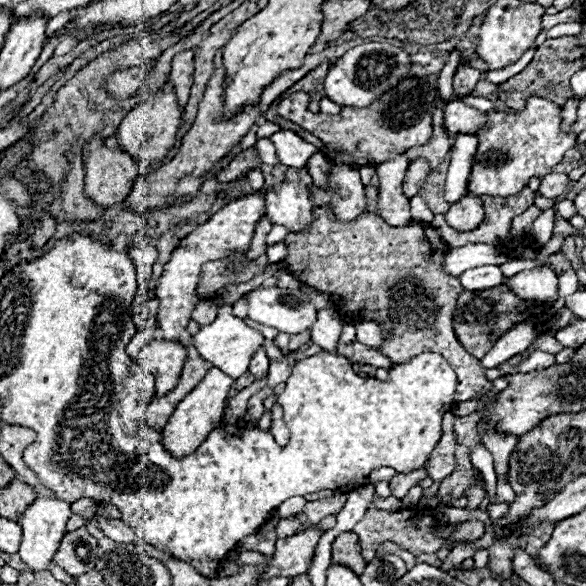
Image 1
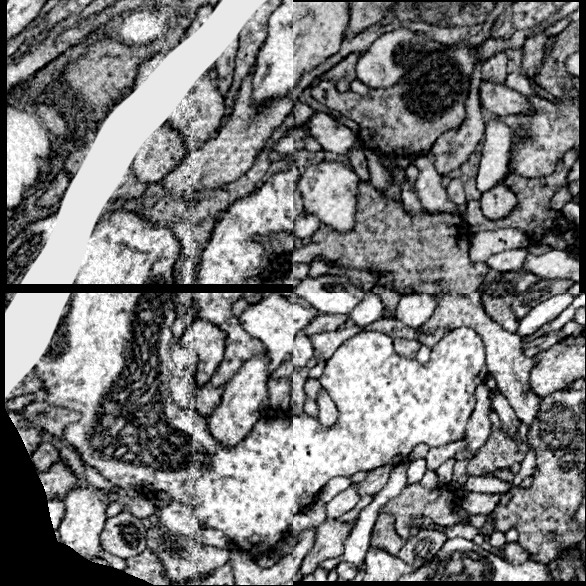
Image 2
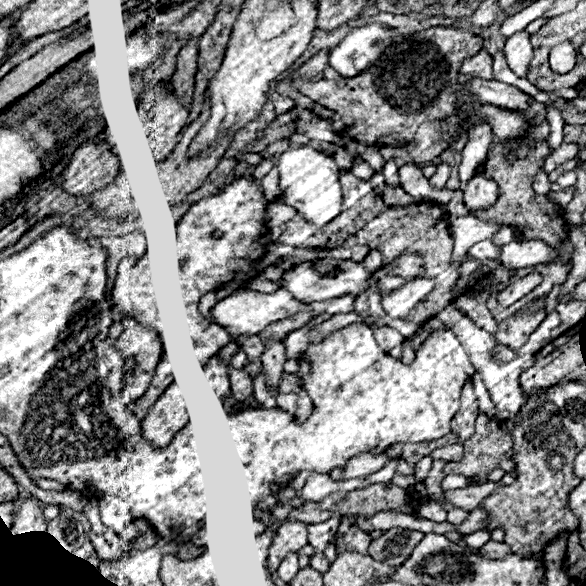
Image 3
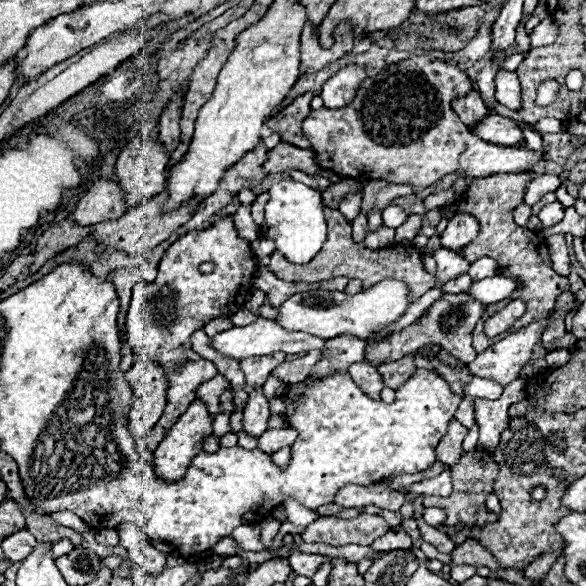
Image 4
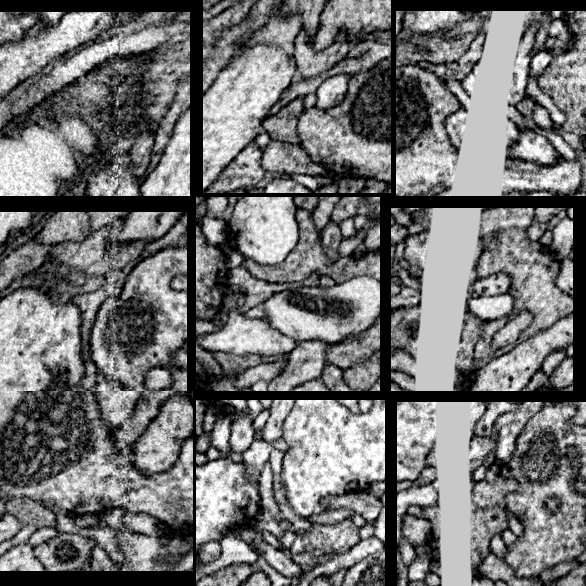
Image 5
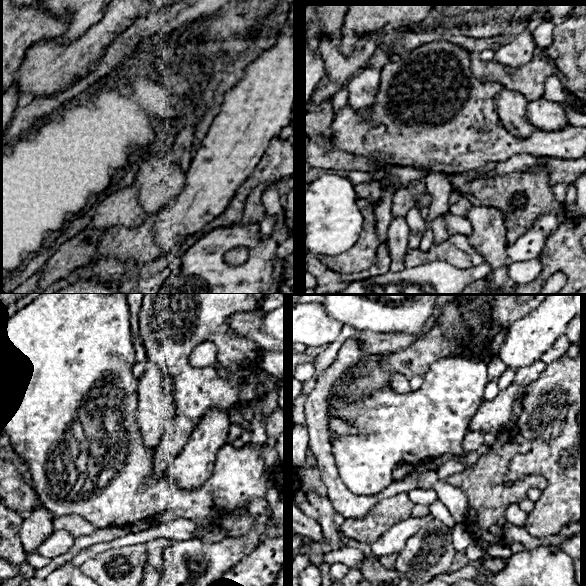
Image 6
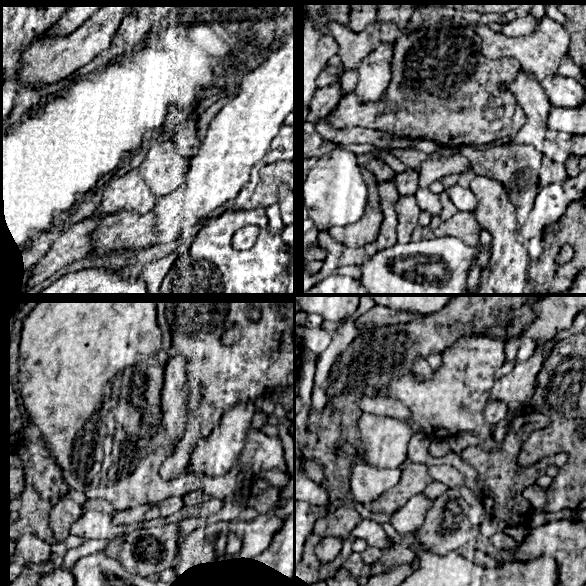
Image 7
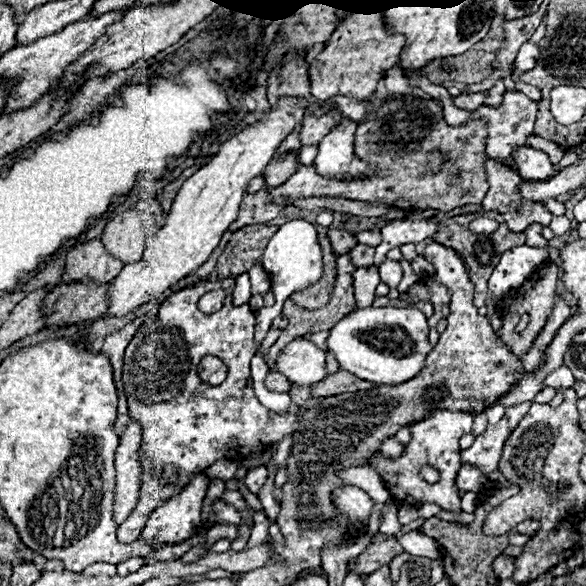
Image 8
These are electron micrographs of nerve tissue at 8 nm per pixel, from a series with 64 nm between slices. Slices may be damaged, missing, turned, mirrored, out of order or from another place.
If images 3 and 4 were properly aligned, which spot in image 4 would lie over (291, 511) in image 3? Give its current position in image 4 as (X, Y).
(275, 543)

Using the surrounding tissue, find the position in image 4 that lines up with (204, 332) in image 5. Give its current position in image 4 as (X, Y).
(228, 333)

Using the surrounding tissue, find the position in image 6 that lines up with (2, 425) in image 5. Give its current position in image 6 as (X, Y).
(53, 439)

